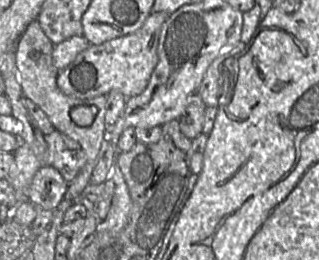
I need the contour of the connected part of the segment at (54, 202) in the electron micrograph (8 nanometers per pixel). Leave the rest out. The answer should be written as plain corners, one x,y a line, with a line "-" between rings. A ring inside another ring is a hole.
43,166
33,176
27,200
37,208
53,211
64,199
68,185
57,169

